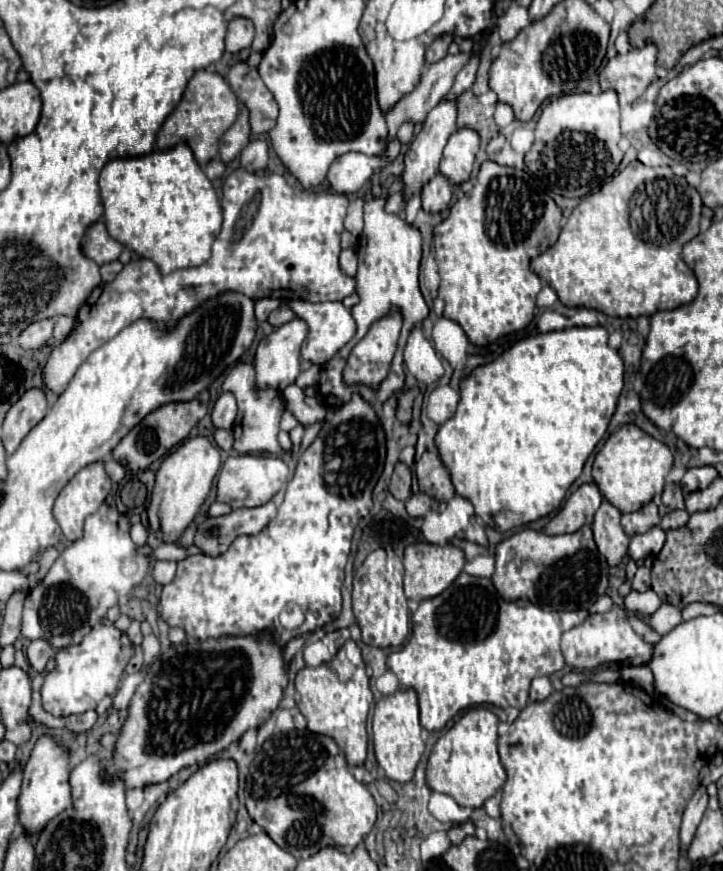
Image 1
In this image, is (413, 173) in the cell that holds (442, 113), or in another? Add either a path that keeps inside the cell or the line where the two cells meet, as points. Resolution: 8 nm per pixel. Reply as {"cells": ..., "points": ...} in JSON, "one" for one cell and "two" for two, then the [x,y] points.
{"cells":"one","points":[[437,127]]}

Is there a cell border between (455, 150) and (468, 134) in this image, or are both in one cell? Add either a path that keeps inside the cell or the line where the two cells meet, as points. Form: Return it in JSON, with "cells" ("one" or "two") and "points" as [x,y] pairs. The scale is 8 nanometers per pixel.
{"cells":"one","points":[[467,147]]}

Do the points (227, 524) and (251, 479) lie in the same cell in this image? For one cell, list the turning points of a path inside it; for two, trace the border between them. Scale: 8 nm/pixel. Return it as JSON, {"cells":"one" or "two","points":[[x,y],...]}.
{"cells":"two","points":[[233,510],[240,509],[240,507],[257,507],[258,505],[263,505],[268,501],[276,499]]}

